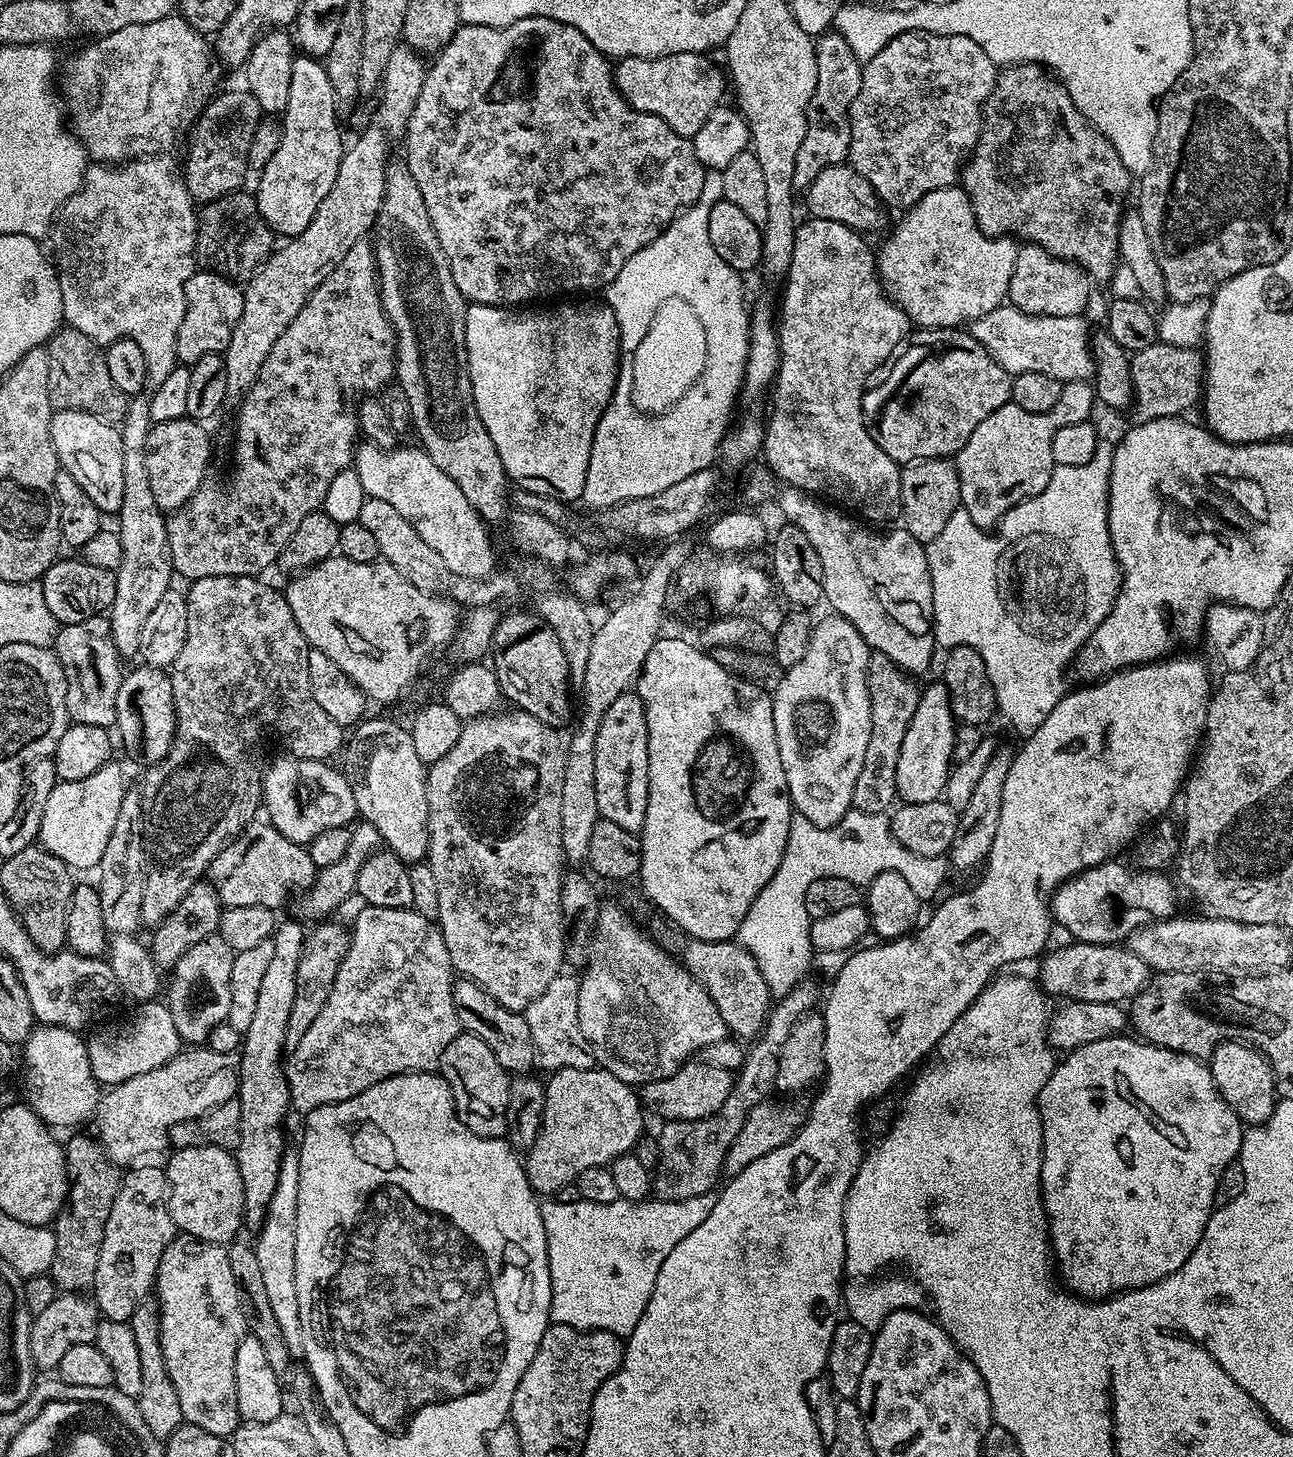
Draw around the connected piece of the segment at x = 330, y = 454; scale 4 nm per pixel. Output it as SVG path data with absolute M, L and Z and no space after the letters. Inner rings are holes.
M367 239L359 240L334 270L310 294L310 298L298 310L294 322L278 334L278 342L270 346L270 354L266 354L266 362L262 362L262 370L258 378L243 397L244 405L236 416L236 445L232 448L232 477L229 480L205 482L177 512L171 513L166 520L166 534L168 535L168 553L172 559L172 570L177 577L185 576L185 581L201 580L211 576L255 576L259 577L269 567L275 565L276 559L282 554L286 542L290 542L290 534L298 530L302 518L306 514L317 511L326 498L326 490L330 490L330 482L338 478L342 470L352 468L354 464L354 445L358 437L358 401L369 394L376 394L393 383L396 375L396 335L392 323L386 318L384 307L380 301L380 286L376 279L376 258L374 248Z

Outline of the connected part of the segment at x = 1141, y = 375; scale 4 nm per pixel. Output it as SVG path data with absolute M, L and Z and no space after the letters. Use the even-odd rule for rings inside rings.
M1154 343L1146 346L1146 350L1138 350L1130 356L1130 374L1132 375L1132 420L1138 424L1145 424L1148 420L1157 420L1167 416L1180 416L1187 408L1201 403L1204 386L1204 358L1196 348L1183 348L1169 344Z

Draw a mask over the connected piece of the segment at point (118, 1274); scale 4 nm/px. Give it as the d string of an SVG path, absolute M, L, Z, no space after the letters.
M140 1167L123 1173L114 1206L110 1206L110 1218L106 1218L98 1270L91 1287L101 1317L114 1322L127 1322L140 1303L149 1299L158 1274L158 1262L162 1262L166 1246L178 1235L166 1199L168 1177L165 1169Z

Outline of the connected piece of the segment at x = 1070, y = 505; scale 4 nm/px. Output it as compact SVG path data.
M1101 446L1096 449L1094 458L1086 462L1086 466L1062 466L1055 465L1050 474L1050 482L1046 490L1042 490L1037 496L1031 496L1018 506L1014 506L1000 519L993 532L977 526L963 510L950 514L950 522L946 522L942 534L934 538L926 545L928 553L928 565L930 566L930 582L932 583L932 633L936 636L936 643L941 649L947 650L958 646L970 646L982 654L982 662L986 662L986 674L994 686L996 695L996 707L999 715L1005 716L1012 723L1014 731L1020 738L1027 738L1046 722L1050 710L1058 706L1058 702L1066 694L1069 687L1064 675L1073 667L1080 647L1098 630L1098 626L1110 614L1114 606L1117 594L1120 593L1120 564L1112 549L1112 539L1108 529L1108 483L1110 482L1110 470L1112 469L1112 448Z

